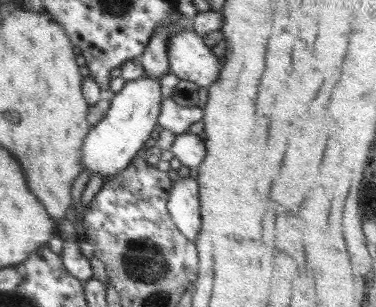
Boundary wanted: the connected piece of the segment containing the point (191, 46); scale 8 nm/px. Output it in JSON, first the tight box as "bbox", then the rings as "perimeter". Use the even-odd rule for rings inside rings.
{"bbox":[167,29,221,88],"perimeter":[[[181,29],[169,35],[167,56],[170,72],[200,87],[209,88],[219,79],[221,64],[203,42],[202,35],[191,29]]]}

